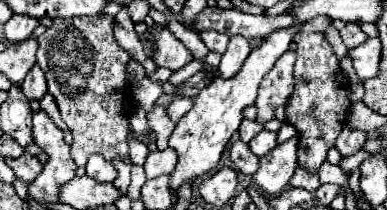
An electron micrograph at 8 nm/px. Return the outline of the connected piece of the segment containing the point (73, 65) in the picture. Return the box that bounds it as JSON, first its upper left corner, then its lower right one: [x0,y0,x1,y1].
[37,17,155,167]

